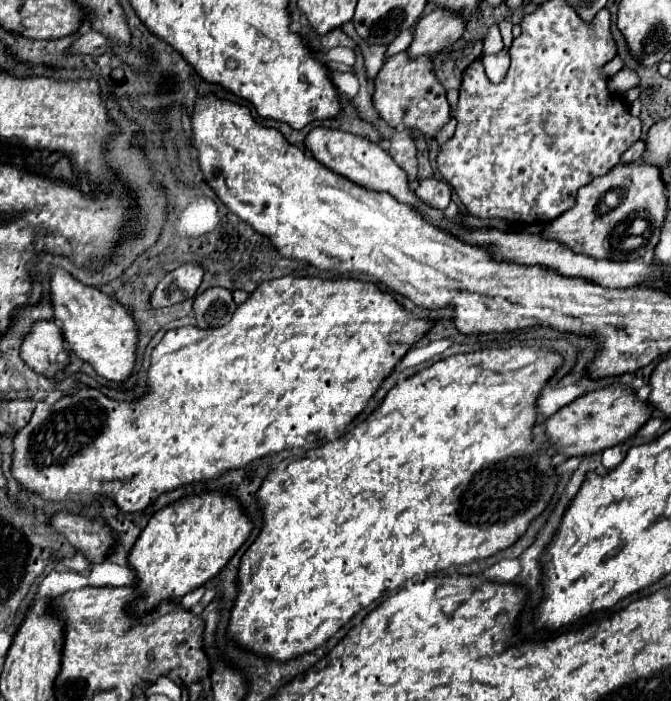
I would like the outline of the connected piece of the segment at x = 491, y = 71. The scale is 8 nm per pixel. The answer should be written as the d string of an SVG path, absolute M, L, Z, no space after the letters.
M500 51L496 55L484 55L482 63L484 63L486 75L488 77L504 77L508 71L508 59L510 59L508 51Z

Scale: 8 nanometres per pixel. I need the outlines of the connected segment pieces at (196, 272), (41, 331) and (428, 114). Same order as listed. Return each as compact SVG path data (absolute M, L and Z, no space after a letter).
M182 265L168 273L154 289L152 293L152 307L170 307L176 303L182 303L196 295L200 283L202 283L204 271L198 265Z
M54 321L34 323L30 335L24 339L20 357L40 375L56 379L58 371L70 365L70 351L66 349L60 327Z
M406 51L388 57L382 71L376 77L376 93L374 93L374 101L376 101L376 109L380 109L380 115L384 117L384 121L388 121L388 125L392 125L394 129L402 129L402 127L410 127L410 129L418 129L428 137L434 137L436 131L448 123L450 115L450 105L446 101L446 91L440 85L434 65L432 65L432 57L422 55L418 59L410 59Z

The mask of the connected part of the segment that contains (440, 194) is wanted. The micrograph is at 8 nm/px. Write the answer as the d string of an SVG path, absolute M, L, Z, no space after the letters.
M428 177L428 179L420 181L420 185L416 187L416 195L426 205L432 205L432 207L444 211L450 203L452 191L450 191L450 185L446 181L440 181L436 177Z

